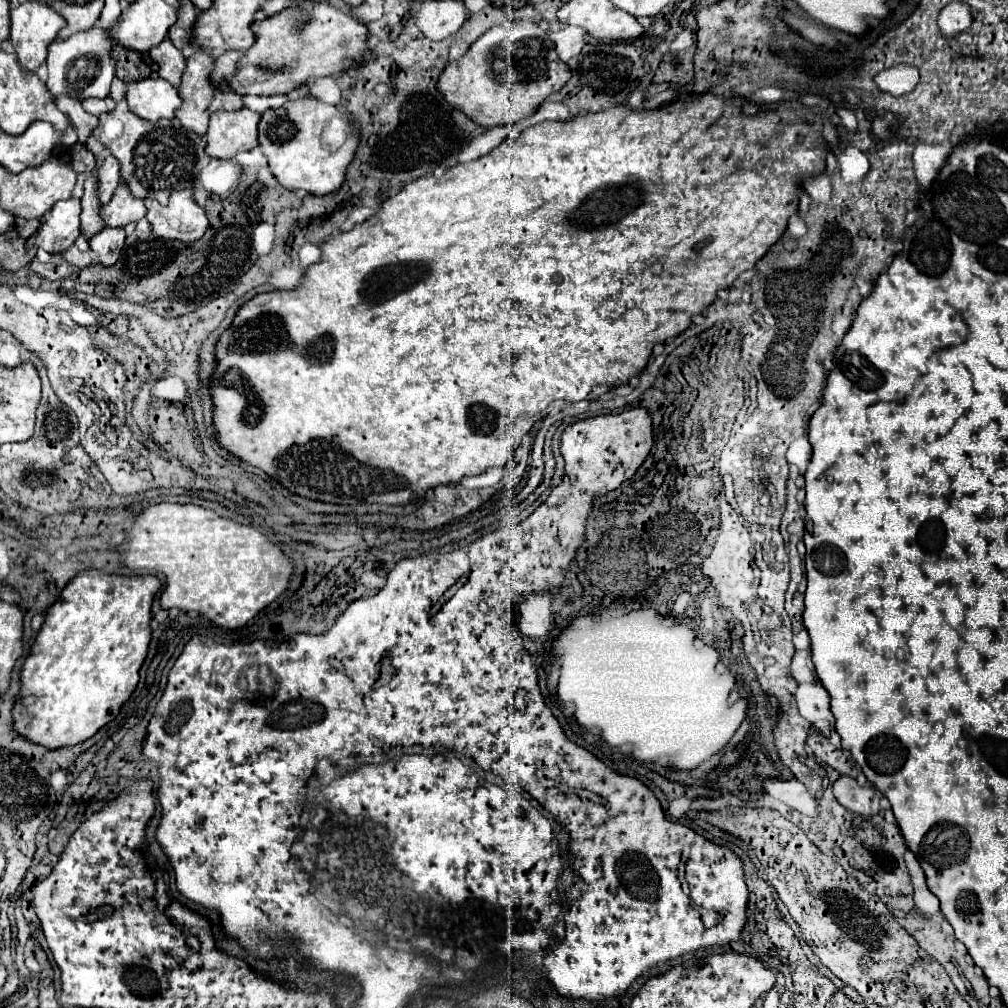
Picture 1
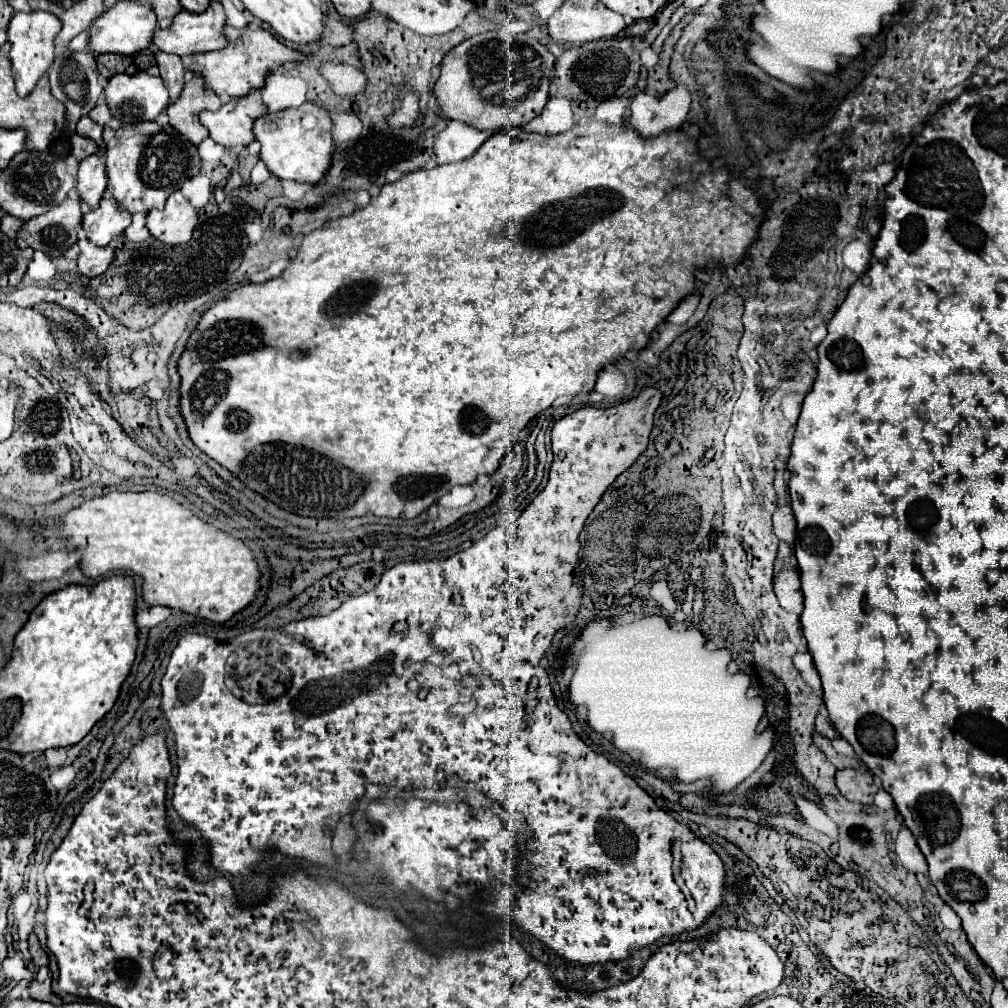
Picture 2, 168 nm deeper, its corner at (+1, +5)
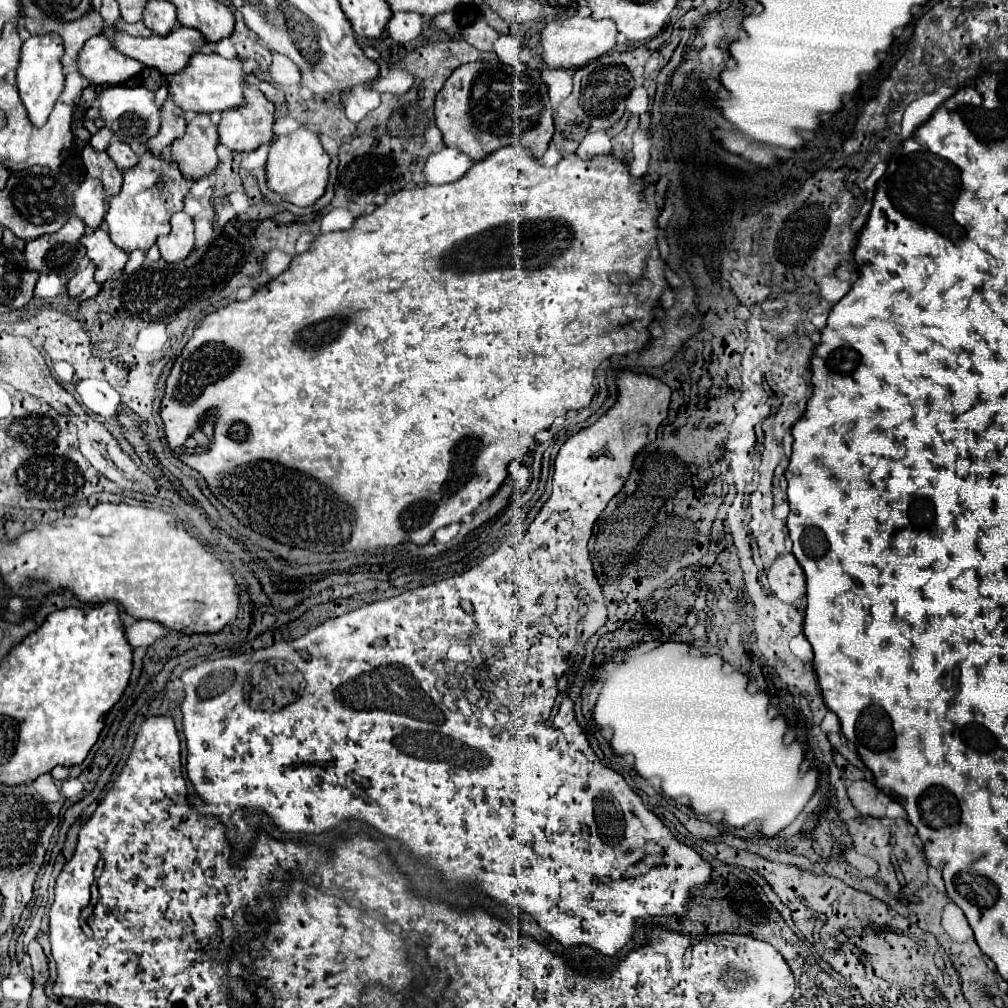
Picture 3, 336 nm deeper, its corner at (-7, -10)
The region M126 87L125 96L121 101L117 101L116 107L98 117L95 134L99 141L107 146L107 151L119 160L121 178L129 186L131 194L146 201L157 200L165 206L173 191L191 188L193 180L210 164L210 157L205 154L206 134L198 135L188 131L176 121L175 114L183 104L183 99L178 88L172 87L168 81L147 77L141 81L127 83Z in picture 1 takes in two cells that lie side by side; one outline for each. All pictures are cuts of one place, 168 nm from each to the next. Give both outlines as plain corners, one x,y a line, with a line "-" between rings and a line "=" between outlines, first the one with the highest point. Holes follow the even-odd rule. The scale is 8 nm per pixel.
147,77
141,81
127,83
125,96
131,113
137,117
159,122
160,119
175,119
175,114
183,104
178,88
172,87
164,79
=
126,97
117,101
110,112
98,117
95,134
119,160
121,178
131,194
146,201
157,200
164,206
173,191
191,188
193,180
210,164
210,157
205,154
206,134
184,129
176,119
163,118
155,123
143,120
131,113

